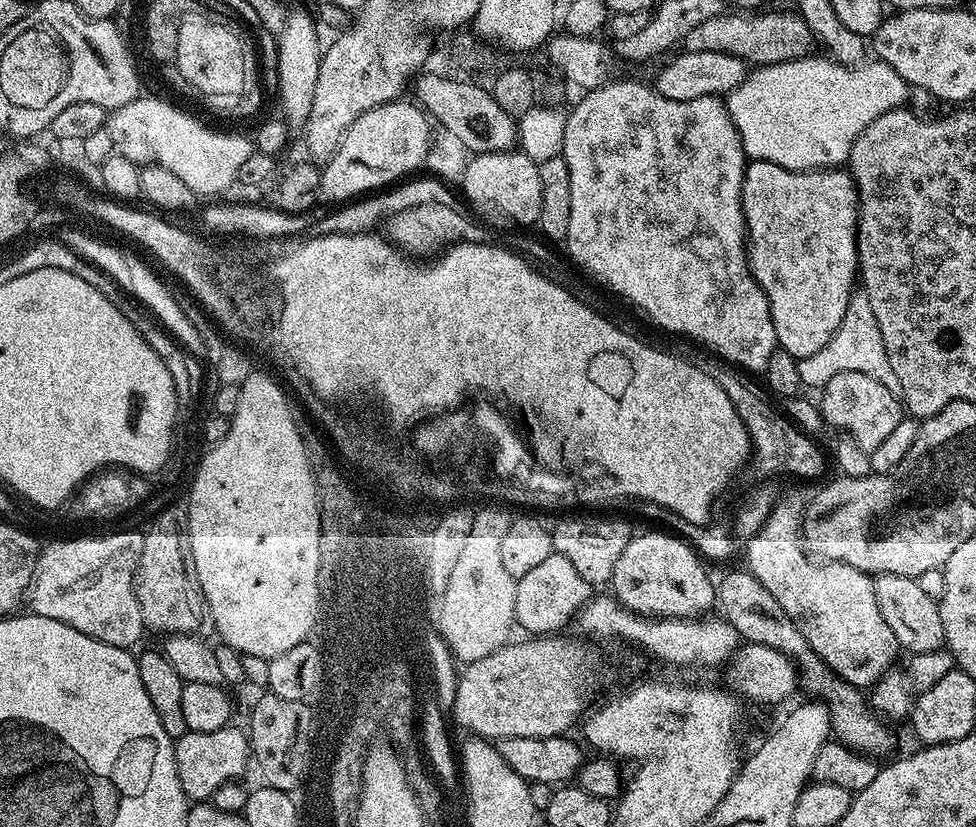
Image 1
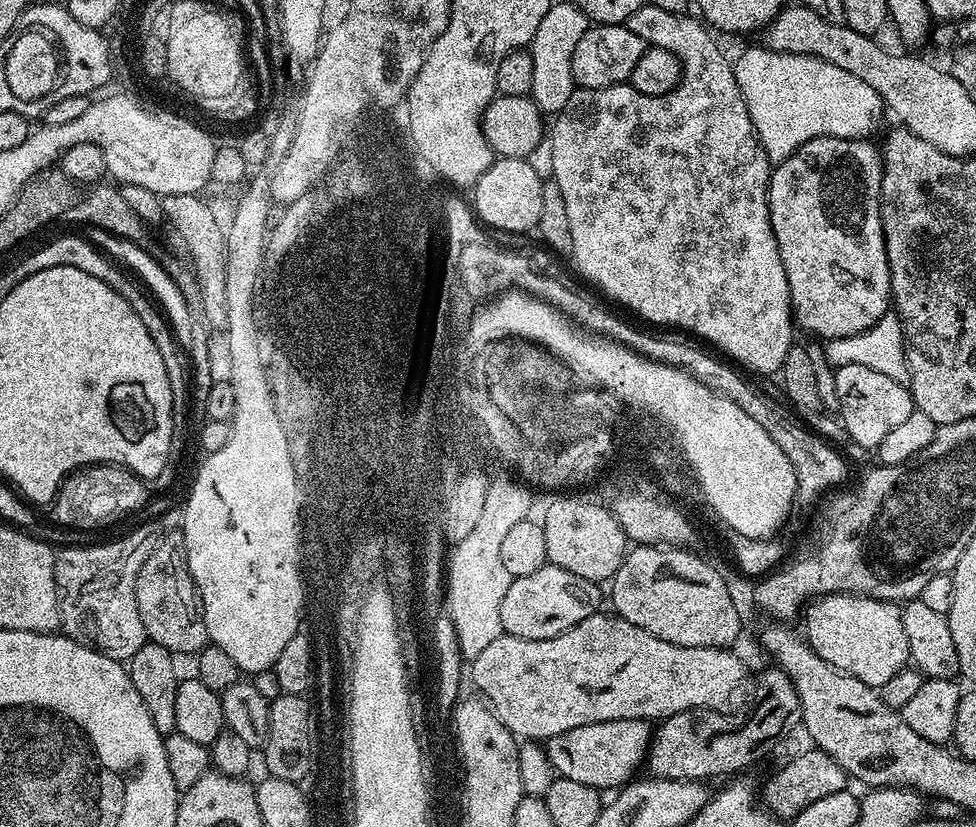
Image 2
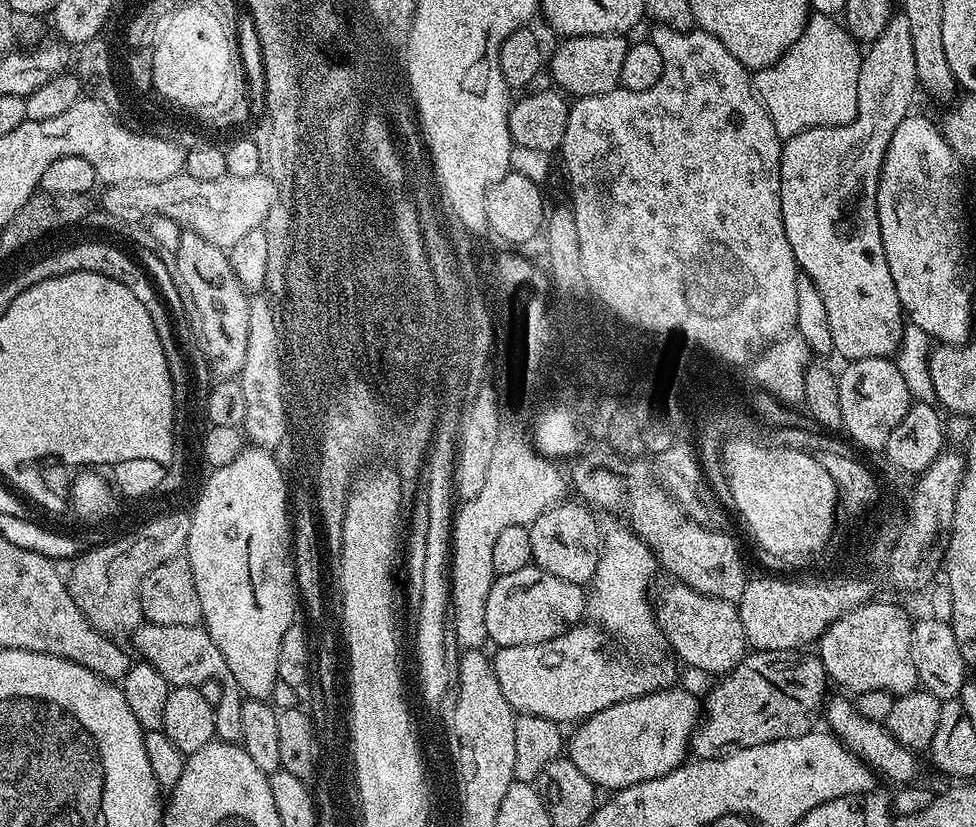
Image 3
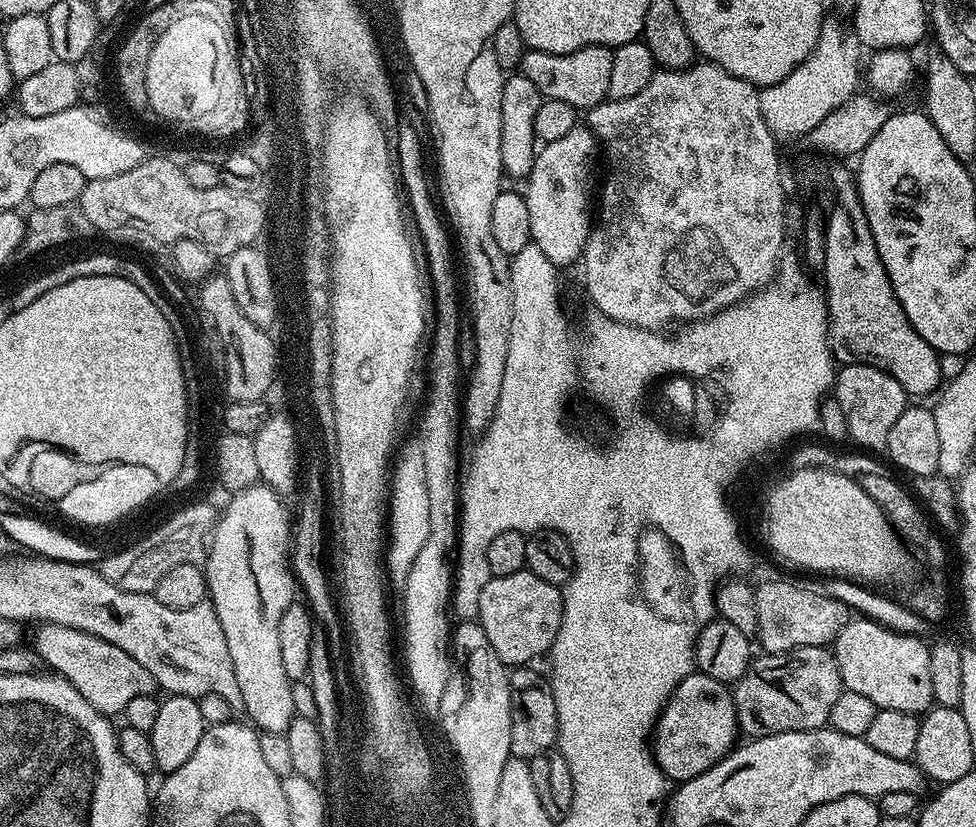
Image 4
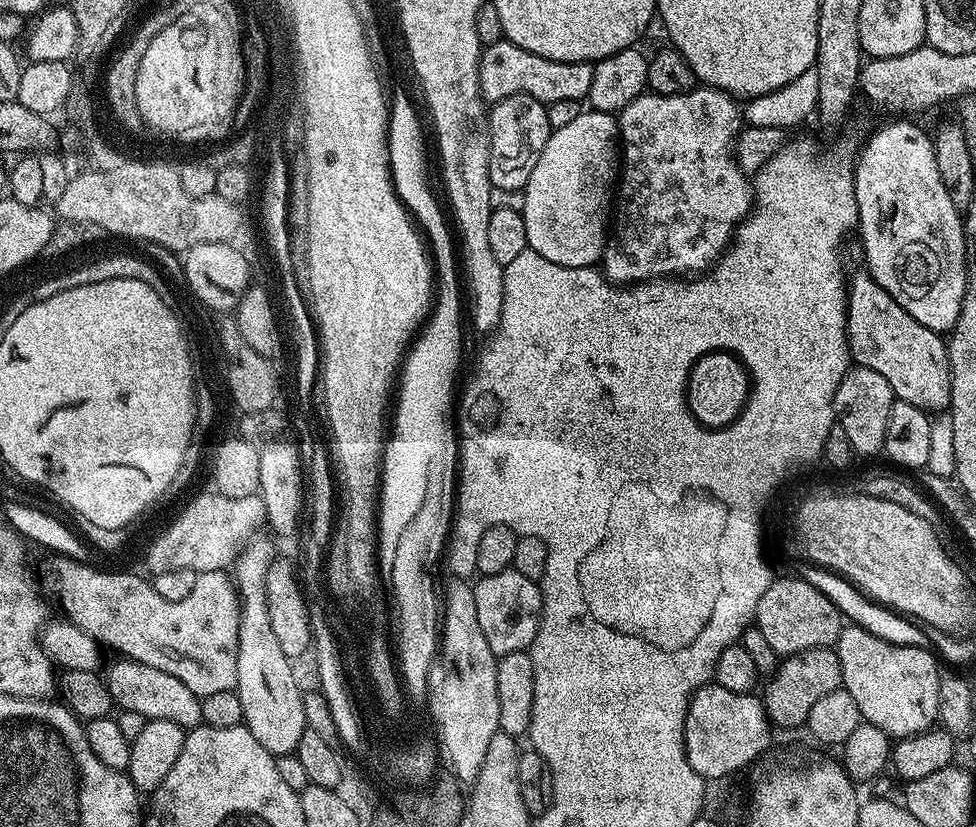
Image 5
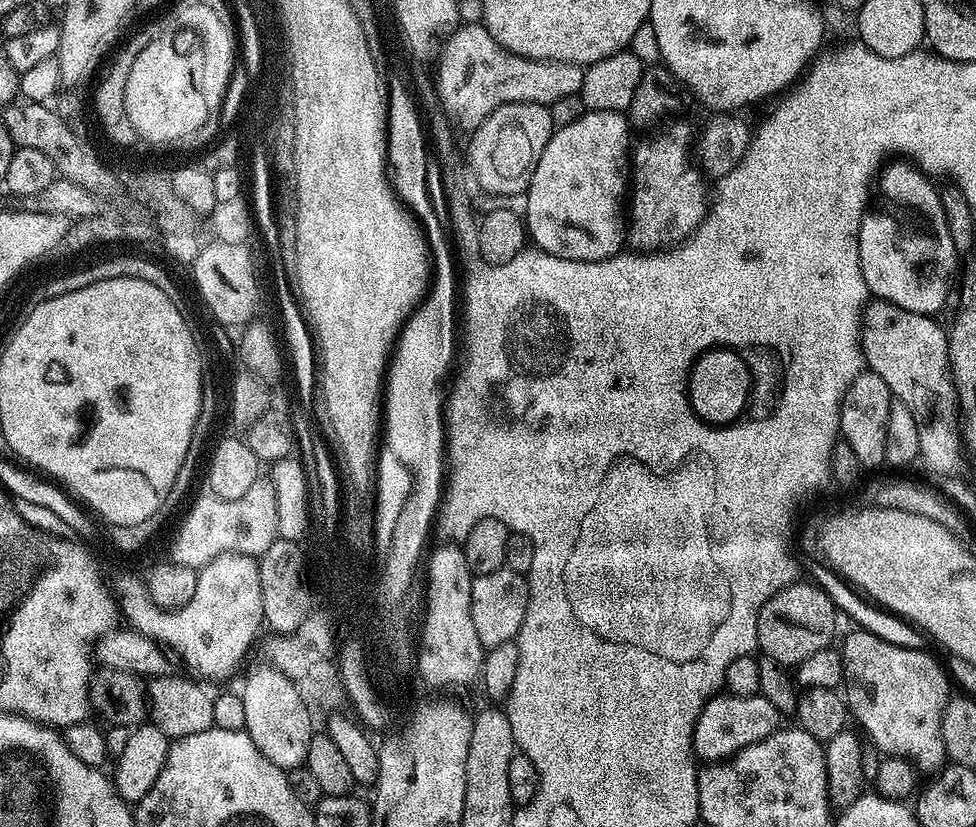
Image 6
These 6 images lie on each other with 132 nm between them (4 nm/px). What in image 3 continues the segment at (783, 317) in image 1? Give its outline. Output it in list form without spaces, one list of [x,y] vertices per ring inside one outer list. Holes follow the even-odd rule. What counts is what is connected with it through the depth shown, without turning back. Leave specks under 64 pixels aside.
[[[900,10],[892,15],[890,22],[886,22],[886,30],[882,30],[882,34],[867,45],[860,57],[856,117],[842,126],[808,128],[796,136],[787,137],[780,149],[782,226],[790,241],[790,250],[794,250],[797,265],[803,275],[813,280],[822,296],[835,355],[845,356],[843,359],[848,362],[879,356],[891,357],[903,338],[906,317],[904,309],[900,307],[898,290],[894,290],[894,278],[890,278],[886,250],[882,246],[876,195],[890,138],[913,111],[912,99],[916,92],[918,96],[910,20]]]

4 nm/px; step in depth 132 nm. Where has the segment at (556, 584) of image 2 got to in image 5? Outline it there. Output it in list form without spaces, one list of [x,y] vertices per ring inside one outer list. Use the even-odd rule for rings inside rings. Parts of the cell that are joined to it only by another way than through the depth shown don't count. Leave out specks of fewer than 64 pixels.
[[[515,570],[480,576],[477,581],[472,593],[474,607],[478,609],[478,626],[482,626],[486,646],[490,646],[497,658],[531,649],[544,614],[544,592],[541,585]]]

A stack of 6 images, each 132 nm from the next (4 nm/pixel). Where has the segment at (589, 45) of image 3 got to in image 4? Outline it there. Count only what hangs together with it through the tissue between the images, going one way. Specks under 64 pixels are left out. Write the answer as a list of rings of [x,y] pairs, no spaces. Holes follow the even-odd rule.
[[[586,46],[570,54],[528,50],[520,59],[519,71],[526,78],[530,78],[534,86],[538,86],[543,99],[570,102],[570,106],[574,106],[577,110],[587,110],[608,99],[612,53],[613,49],[602,46]]]

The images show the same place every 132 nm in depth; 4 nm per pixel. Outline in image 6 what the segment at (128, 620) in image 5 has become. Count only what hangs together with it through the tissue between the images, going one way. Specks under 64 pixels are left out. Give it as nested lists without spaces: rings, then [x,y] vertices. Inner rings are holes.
[[[226,552],[199,569],[194,598],[172,612],[164,611],[148,598],[143,579],[120,580],[114,588],[119,594],[123,615],[125,612],[132,623],[129,625],[167,649],[180,648],[183,658],[201,677],[230,675],[243,662],[264,624],[260,565],[257,557],[244,556],[241,552]]]

